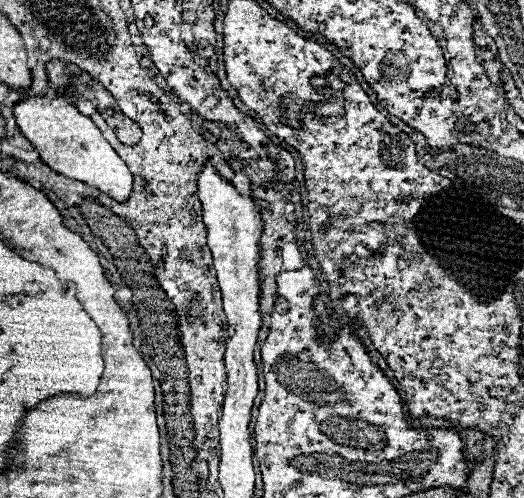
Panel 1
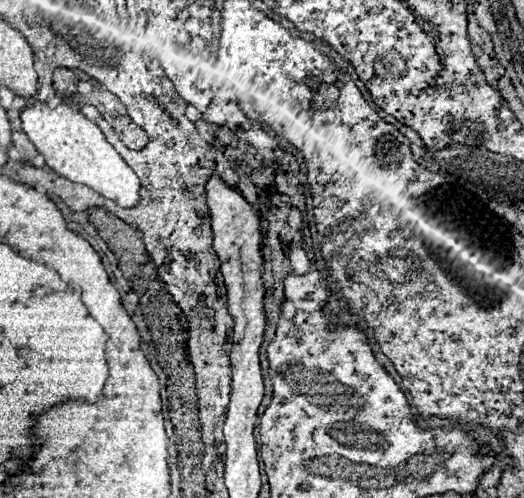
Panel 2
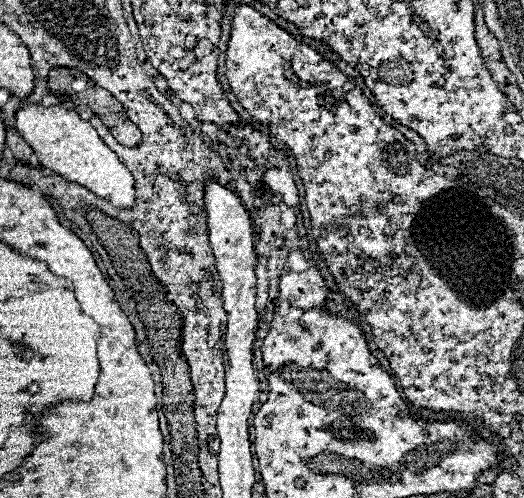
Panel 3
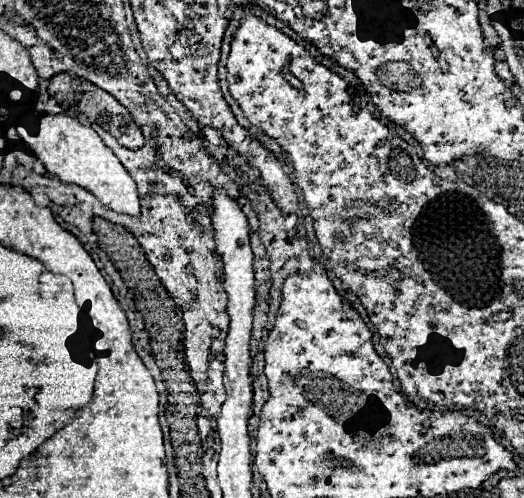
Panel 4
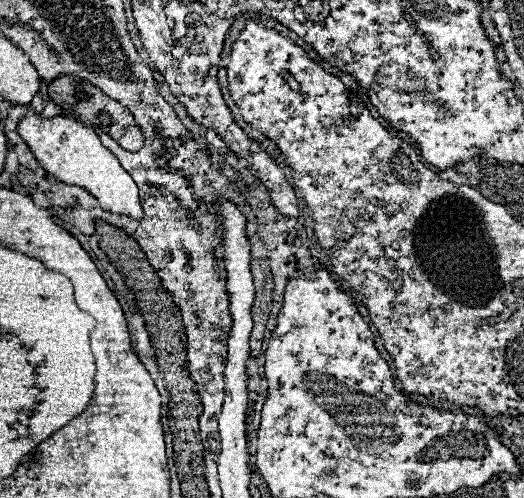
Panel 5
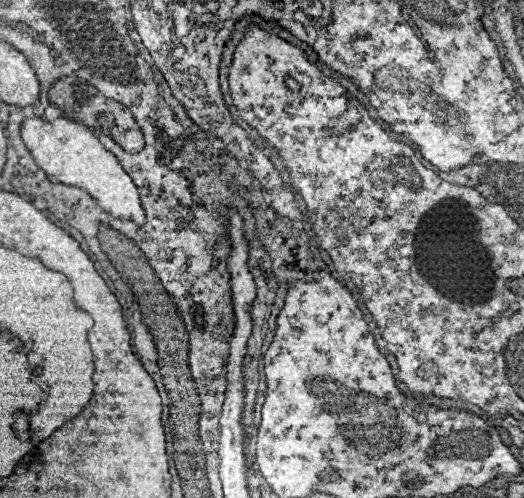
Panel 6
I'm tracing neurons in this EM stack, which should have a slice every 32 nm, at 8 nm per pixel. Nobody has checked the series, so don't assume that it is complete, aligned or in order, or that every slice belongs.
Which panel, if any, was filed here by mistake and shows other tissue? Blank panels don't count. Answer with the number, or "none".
none

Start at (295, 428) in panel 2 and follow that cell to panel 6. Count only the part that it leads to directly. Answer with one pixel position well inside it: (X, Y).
(333, 423)

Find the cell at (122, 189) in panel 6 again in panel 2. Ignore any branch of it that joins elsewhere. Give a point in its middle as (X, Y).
(75, 148)

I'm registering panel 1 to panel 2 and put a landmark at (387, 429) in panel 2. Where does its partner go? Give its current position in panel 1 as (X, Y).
(381, 426)

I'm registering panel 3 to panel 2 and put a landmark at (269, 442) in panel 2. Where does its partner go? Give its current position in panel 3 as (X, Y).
(263, 439)

